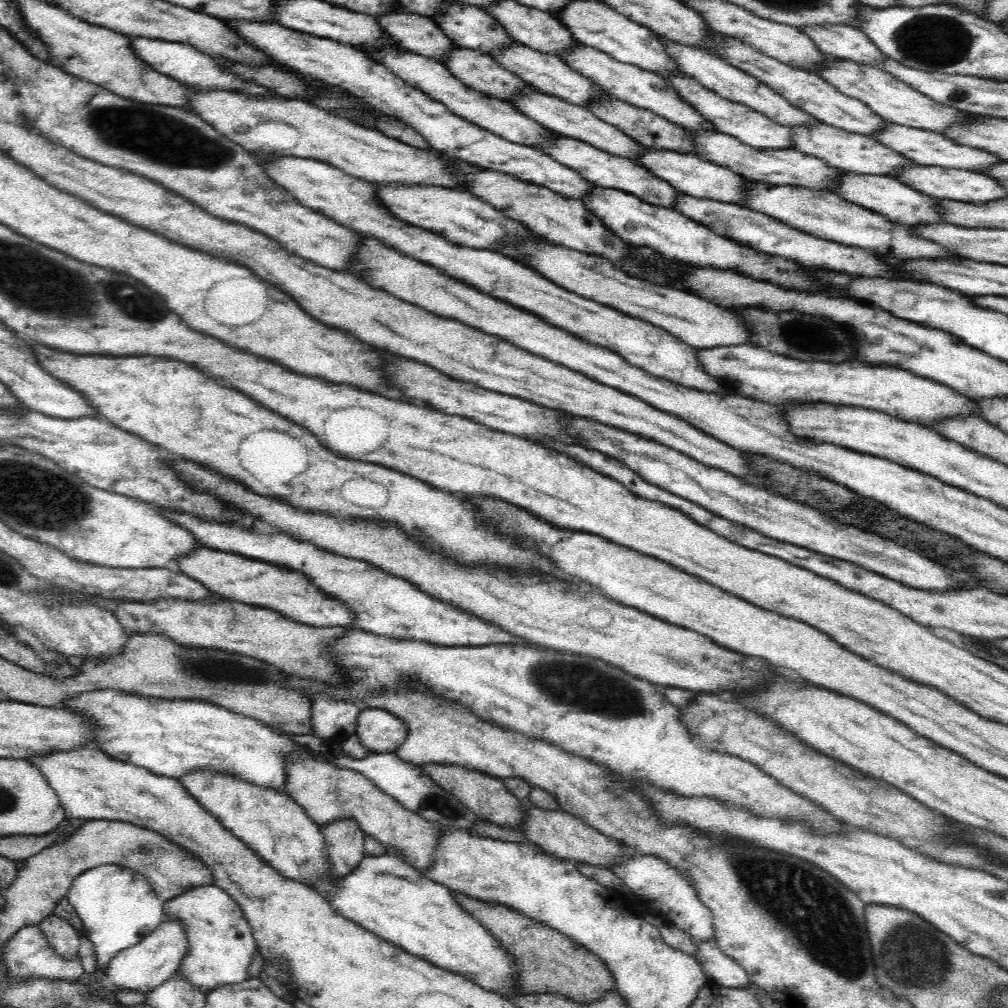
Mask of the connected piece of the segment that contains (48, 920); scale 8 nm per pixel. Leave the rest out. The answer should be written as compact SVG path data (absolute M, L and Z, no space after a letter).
M54 914L45 917L40 922L39 927L47 943L54 948L59 956L64 958L64 961L72 960L72 957L78 957L81 936L69 921Z

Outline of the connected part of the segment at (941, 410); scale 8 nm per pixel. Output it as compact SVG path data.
M748 343L700 349L697 362L700 362L709 378L716 378L721 384L728 386L729 390L736 391L740 396L775 405L782 405L786 401L824 401L834 405L852 405L886 412L896 420L928 427L954 415L977 416L971 398L945 384L894 366L862 362L848 364L847 361L828 364L827 361L792 360L792 357L769 352Z

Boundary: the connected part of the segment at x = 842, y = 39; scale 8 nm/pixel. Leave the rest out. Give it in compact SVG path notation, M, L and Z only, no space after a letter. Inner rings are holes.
M822 24L822 26L804 26L801 32L817 45L820 52L831 57L840 57L857 65L867 65L882 70L882 62L888 56L880 52L876 44L860 29L842 24Z

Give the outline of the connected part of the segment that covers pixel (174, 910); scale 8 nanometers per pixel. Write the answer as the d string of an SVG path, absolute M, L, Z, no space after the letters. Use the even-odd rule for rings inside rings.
M212 884L187 890L174 899L163 901L162 921L170 919L182 921L188 940L188 952L183 956L178 970L173 973L174 976L192 982L205 994L251 977L250 965L255 953L255 940L242 909L230 893Z

